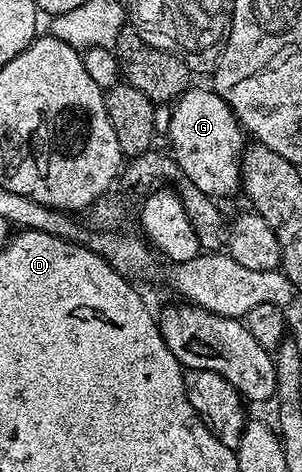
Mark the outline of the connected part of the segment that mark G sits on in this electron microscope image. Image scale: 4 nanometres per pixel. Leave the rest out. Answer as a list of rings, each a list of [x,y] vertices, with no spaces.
[[[189,86],[175,100],[171,108],[172,116],[168,119],[168,143],[172,146],[170,154],[182,175],[198,185],[203,193],[213,197],[232,195],[242,187],[240,157],[246,146],[246,132],[230,105],[226,105],[214,89],[205,87]]]

